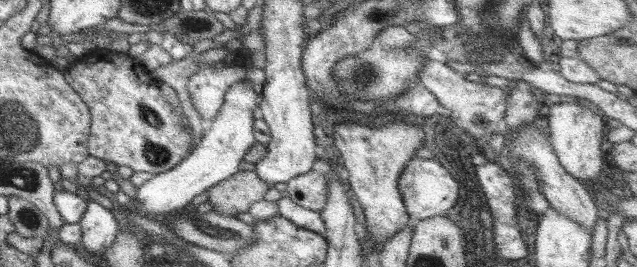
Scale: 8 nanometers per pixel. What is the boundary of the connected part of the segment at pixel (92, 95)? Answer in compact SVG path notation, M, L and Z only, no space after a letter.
M102 50L95 57L87 55L77 59L63 76L90 108L91 128L87 142L90 156L104 162L110 161L119 167L128 167L132 172L150 172L154 175L173 169L189 156L194 140L192 131L185 128L180 116L164 99L160 82L150 76L137 58Z

